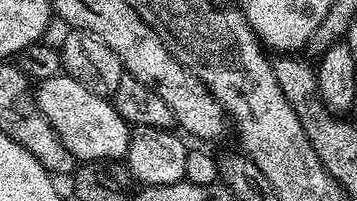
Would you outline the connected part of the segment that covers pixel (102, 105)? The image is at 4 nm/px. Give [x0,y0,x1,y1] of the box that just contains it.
[55,75,133,162]

